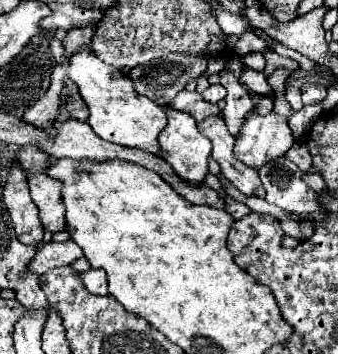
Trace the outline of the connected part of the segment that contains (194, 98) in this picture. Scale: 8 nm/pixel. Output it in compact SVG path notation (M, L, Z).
M179 91L179 95L175 95L175 99L171 99L169 107L175 107L175 111L183 111L193 115L193 119L199 123L209 115L221 115L221 109L213 103L207 103L199 97L197 91Z

